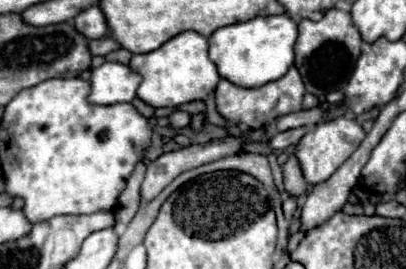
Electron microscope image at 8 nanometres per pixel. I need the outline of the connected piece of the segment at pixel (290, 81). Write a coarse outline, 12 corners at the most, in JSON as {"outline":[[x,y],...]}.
{"outline":[[291,67],[281,79],[215,89],[225,131],[257,129],[299,111],[305,87]]}

